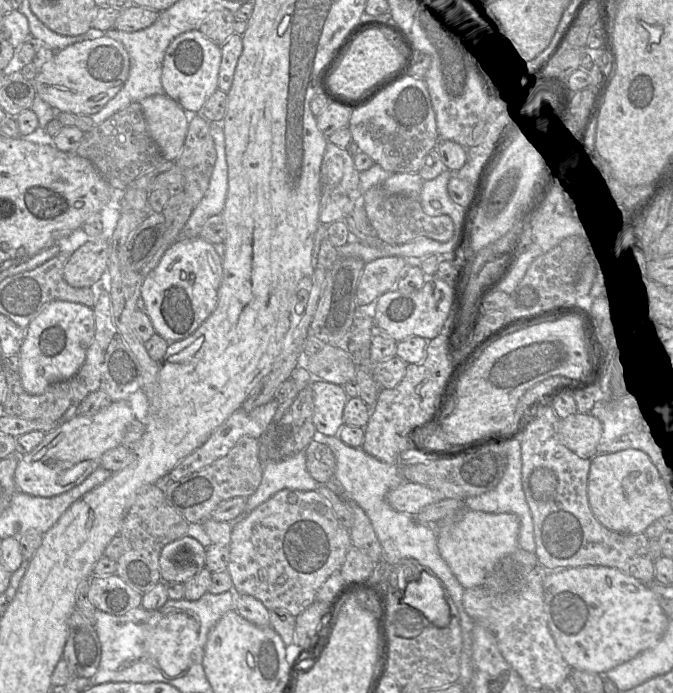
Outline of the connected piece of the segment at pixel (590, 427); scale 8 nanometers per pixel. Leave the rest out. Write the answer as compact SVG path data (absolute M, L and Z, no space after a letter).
M590 413L572 414L559 422L559 439L581 458L592 459L603 433L602 423Z

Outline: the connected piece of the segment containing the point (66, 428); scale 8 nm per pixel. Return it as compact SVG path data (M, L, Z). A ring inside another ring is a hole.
M127 400L114 401L93 415L76 415L56 429L45 434L44 439L30 453L19 456L14 479L19 491L39 497L53 497L81 484L92 472L101 467L102 455L122 444L125 432L135 415Z

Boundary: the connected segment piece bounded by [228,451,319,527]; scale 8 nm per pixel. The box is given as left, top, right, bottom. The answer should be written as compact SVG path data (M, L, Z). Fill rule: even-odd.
M305 451L279 461L264 461L260 485L247 498L244 510L228 523L233 527L243 521L256 507L280 490L315 491L318 486L307 469Z

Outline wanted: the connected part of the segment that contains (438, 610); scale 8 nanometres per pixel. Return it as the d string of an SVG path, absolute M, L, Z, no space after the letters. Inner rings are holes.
M421 571L416 580L407 584L404 593L404 602L419 610L438 628L448 626L451 620L443 586L445 585L432 572Z

